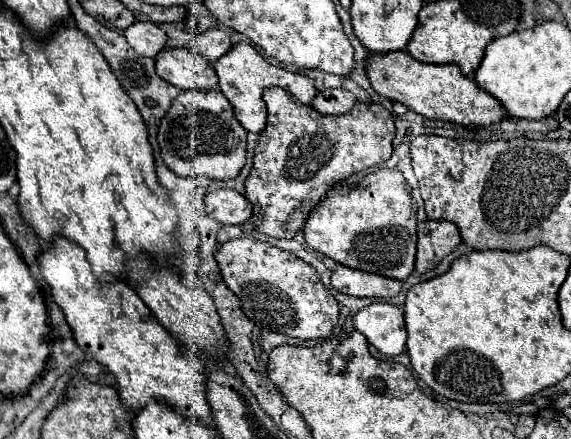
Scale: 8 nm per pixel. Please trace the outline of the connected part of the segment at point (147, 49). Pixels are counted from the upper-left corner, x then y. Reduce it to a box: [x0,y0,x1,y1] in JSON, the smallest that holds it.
[125,22,167,58]

